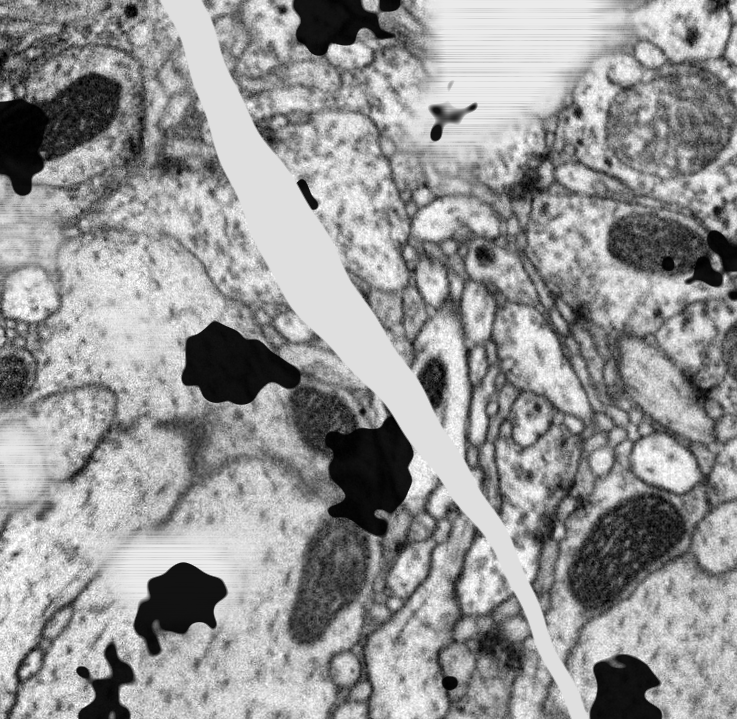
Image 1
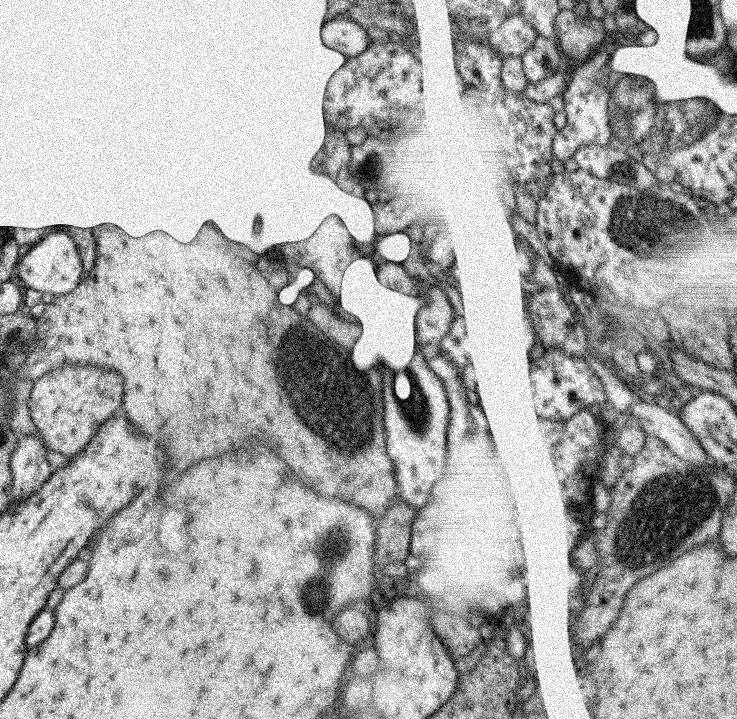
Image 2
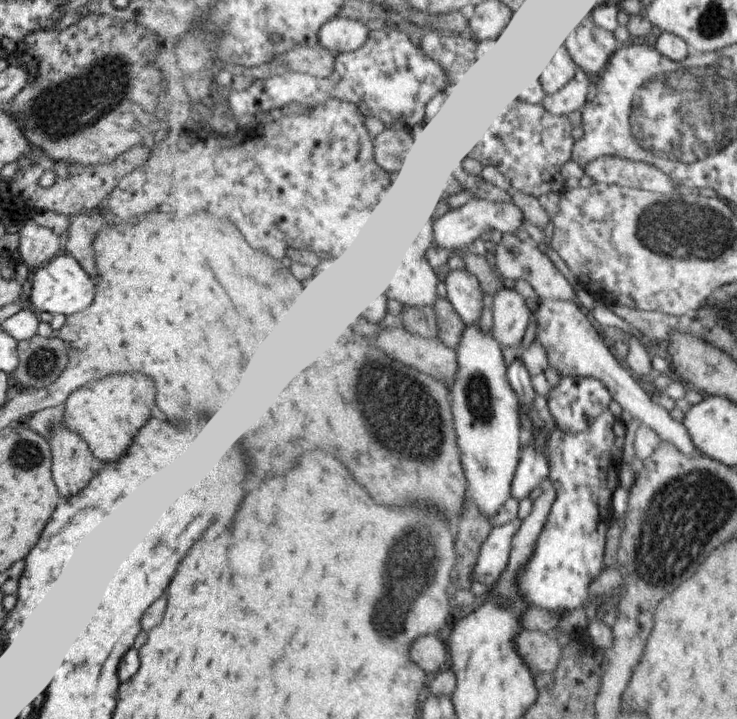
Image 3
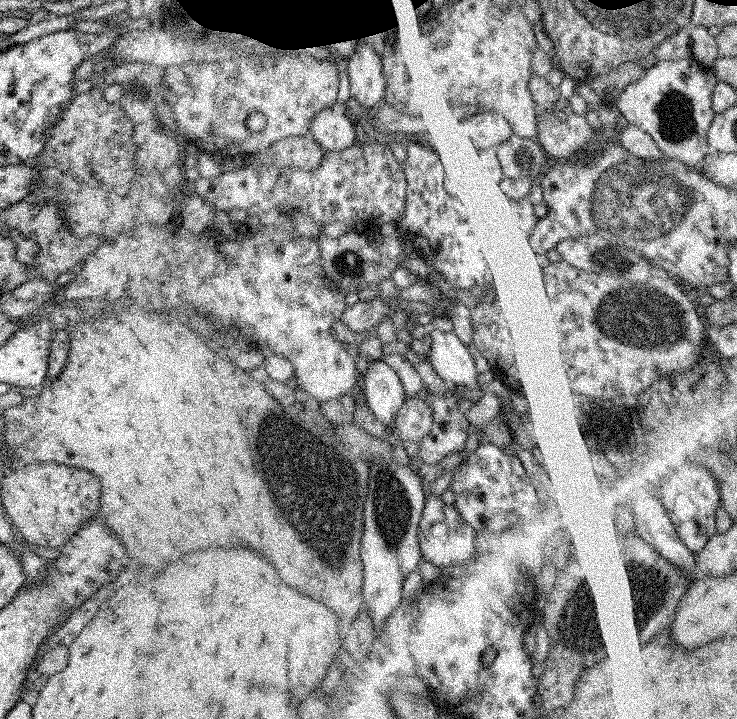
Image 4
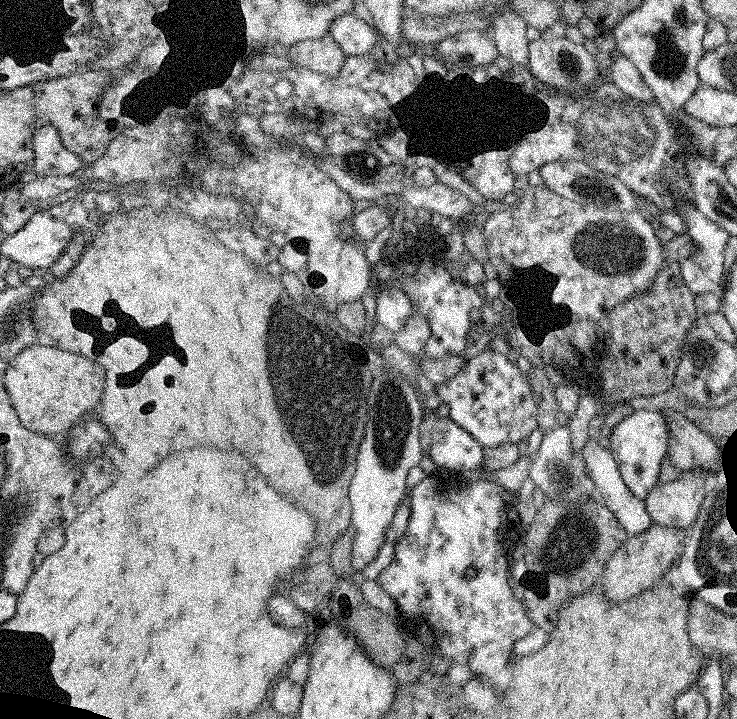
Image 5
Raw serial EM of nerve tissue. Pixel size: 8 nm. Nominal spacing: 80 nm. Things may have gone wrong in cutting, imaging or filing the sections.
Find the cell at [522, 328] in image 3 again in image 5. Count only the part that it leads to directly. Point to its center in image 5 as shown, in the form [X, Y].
[418, 332]

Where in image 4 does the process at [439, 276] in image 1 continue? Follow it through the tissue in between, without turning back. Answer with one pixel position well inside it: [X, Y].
[385, 392]

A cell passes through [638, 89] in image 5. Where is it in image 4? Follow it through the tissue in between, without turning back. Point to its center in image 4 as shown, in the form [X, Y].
[639, 143]

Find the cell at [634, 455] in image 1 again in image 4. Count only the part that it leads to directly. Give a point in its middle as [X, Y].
[693, 497]

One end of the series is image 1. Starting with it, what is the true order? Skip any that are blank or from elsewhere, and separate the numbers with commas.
1, 3, 2, 4, 5

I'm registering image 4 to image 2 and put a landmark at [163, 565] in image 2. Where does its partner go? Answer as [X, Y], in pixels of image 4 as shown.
[144, 654]

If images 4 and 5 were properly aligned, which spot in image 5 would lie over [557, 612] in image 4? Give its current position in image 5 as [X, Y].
[537, 538]

